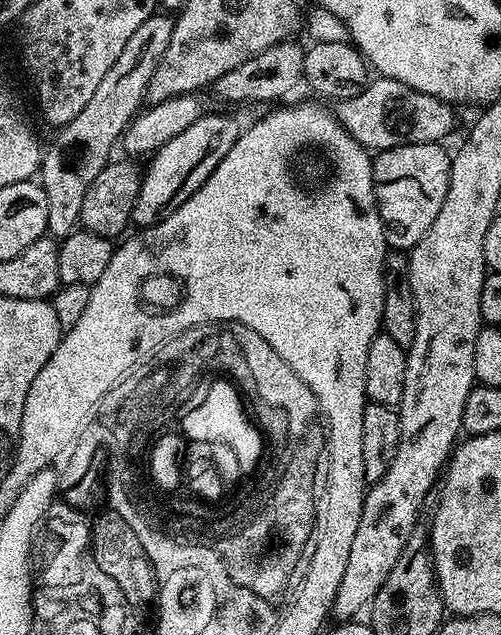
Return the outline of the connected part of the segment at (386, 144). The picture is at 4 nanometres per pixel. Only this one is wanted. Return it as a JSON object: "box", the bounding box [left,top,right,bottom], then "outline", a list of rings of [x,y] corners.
{"box":[337,77,454,152],"outline":[[[376,77],[355,98],[338,101],[337,121],[367,150],[386,152],[395,146],[435,144],[453,128],[454,107],[394,79]]]}

